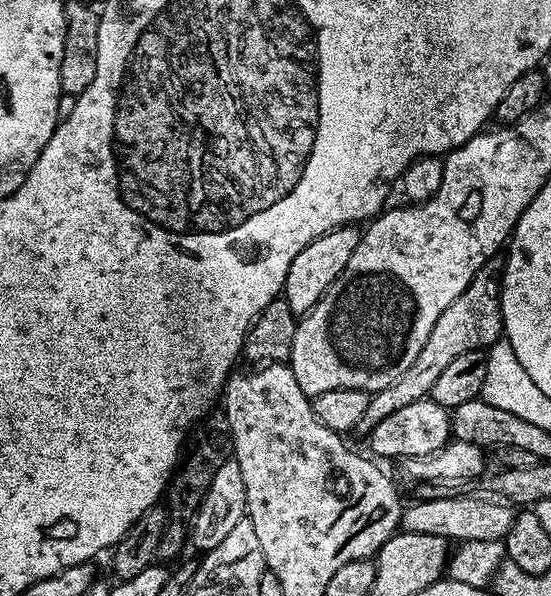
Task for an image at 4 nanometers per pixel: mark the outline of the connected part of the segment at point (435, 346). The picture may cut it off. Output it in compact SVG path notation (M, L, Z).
M498 258L490 259L471 278L465 293L461 293L461 297L457 297L457 301L453 301L453 305L449 305L449 309L445 309L445 313L441 313L441 317L437 317L437 325L433 325L433 333L429 333L429 341L425 341L425 349L421 349L421 353L417 356L417 361L413 361L413 365L409 365L409 370L406 371L405 377L401 377L396 383L389 385L389 389L381 389L371 395L369 409L365 409L365 417L361 417L359 422L358 434L363 434L363 437L370 436L373 428L381 425L381 421L385 421L385 417L389 417L389 413L397 413L397 409L405 409L405 405L413 405L413 401L421 401L428 398L433 389L433 381L437 381L437 377L441 377L445 365L451 364L456 357L461 357L461 353L483 351L500 342L503 335L503 314L501 313L501 301L499 300L500 290L501 263Z

